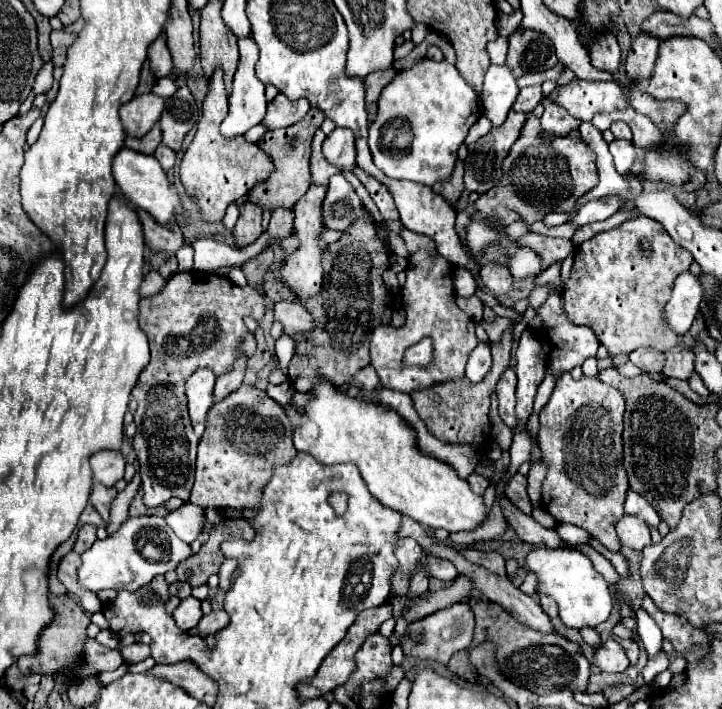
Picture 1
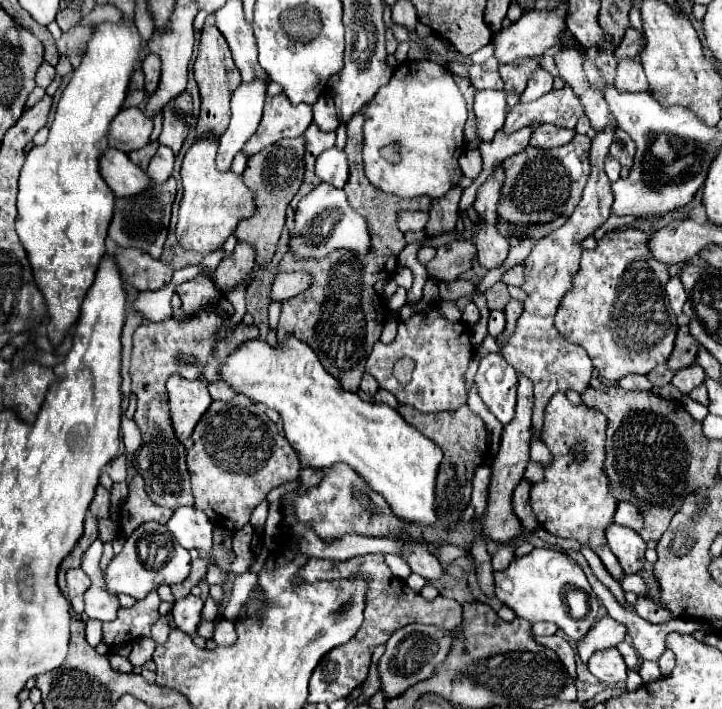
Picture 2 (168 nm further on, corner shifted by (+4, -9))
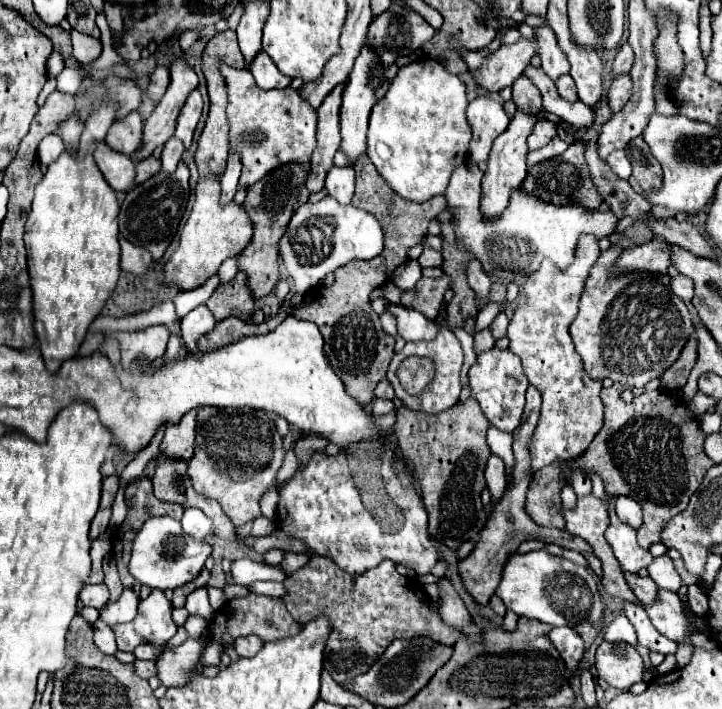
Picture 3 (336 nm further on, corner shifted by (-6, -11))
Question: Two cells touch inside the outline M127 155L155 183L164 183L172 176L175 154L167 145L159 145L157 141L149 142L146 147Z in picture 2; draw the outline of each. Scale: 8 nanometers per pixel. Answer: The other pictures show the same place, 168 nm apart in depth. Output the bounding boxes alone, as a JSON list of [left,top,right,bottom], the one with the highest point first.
[[127,141,159,172],[147,145,175,183]]

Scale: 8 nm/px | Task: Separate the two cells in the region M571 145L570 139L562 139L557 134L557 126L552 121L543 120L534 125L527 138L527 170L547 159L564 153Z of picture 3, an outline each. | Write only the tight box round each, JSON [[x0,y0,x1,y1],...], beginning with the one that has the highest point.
[[526,120,557,151],[527,134,571,170]]

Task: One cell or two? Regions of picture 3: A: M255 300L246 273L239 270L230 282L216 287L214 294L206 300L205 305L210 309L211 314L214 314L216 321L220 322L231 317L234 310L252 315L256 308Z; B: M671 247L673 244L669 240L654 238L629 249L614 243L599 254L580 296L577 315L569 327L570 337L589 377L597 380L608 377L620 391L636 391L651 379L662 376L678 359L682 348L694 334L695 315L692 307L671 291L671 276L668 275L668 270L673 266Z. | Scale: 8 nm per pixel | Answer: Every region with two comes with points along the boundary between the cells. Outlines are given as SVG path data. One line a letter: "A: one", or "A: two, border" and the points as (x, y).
A: one
B: two, border (625, 249), (617, 258), (617, 271), (647, 270), (650, 273), (667, 274)

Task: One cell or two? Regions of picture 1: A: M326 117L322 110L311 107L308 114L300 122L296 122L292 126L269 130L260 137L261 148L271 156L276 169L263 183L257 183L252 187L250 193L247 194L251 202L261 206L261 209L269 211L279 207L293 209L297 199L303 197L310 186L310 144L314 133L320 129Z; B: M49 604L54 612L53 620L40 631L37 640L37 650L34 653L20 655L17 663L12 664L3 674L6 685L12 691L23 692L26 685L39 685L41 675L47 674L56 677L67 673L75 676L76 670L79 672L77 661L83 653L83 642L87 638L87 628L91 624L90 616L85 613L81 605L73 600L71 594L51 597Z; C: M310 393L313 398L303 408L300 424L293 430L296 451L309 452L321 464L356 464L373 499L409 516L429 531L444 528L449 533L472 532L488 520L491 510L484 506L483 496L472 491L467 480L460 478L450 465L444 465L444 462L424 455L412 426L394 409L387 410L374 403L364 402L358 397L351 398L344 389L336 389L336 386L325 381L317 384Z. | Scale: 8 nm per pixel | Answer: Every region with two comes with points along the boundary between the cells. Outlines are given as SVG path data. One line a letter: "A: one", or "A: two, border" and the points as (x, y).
A: one
B: two, border (17, 663), (17, 667), (24, 674), (38, 673), (40, 675)
C: one

